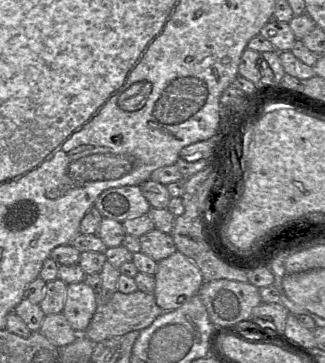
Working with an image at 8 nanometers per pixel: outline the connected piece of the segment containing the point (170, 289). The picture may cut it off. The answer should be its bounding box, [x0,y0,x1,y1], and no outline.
[154,251,204,311]

